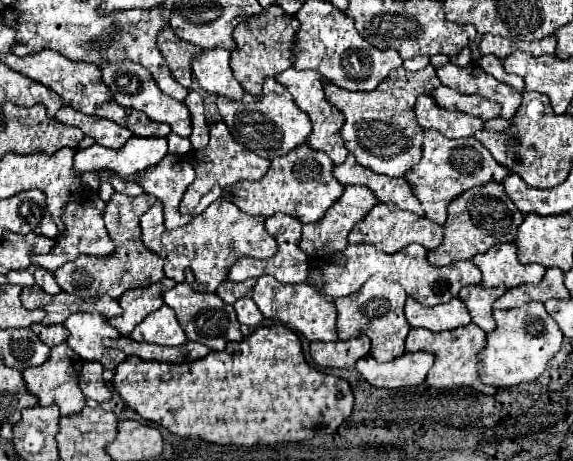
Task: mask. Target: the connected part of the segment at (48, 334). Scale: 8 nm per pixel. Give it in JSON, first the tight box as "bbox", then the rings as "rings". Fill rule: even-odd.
{"bbox":[31,323,69,347],"rings":[[[35,323],[35,325],[31,325],[31,329],[37,333],[37,337],[47,347],[55,347],[55,345],[67,341],[67,335],[69,335],[69,331],[63,325],[49,325],[49,327],[45,327],[41,323]]]}

